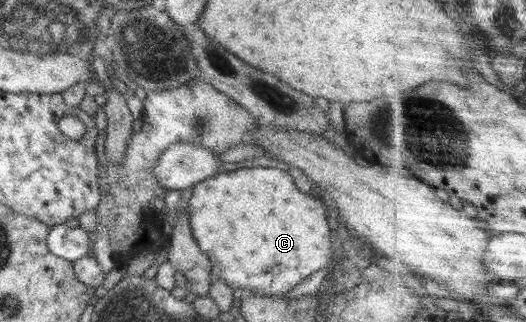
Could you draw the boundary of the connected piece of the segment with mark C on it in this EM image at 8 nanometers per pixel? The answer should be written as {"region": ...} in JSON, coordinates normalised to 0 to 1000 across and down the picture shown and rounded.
{"region":[[[490,516],[420,531],[375,565],[352,652],[359,671],[365,733],[394,789],[409,866],[433,879],[441,894],[489,916],[540,916],[563,882],[582,870],[593,845],[620,832],[627,814],[631,829],[641,820],[646,783],[637,783],[635,807],[627,783],[631,739],[620,683],[625,637],[601,596],[574,599],[548,531]]]}

